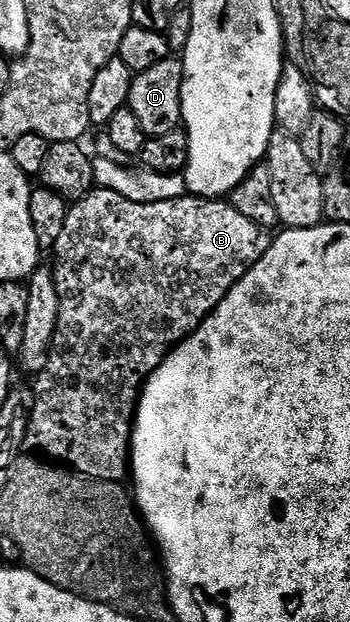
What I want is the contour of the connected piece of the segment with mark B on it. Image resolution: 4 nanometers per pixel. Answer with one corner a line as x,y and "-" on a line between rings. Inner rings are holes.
94,188
87,196
76,199
67,212
67,224
63,224
63,233
53,245
51,254
57,259
51,262
53,279
59,294
59,320
55,328
53,343
49,349
49,359
36,375
34,386
31,386
31,409
25,450
37,456
44,456
57,464
64,464
68,469
76,470
86,478
97,482
124,483
125,473
131,470
131,443
134,441
133,427
135,411
141,396
141,387
145,381
163,364
173,347
178,346
184,338
189,338
207,320
207,316
231,292
231,288
249,271
267,252
271,241
270,235
259,225
251,224
247,216
235,212
228,201
215,198
198,198
186,196
172,198
166,202
132,202
127,196
119,196
114,190

